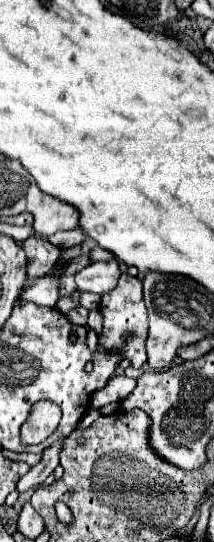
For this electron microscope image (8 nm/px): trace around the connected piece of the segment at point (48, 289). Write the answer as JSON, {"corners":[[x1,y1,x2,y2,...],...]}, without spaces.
{"corners":[[55,266,47,276,41,276,33,286,27,288,27,292,23,292,23,296,19,296,21,300,31,300,35,304,47,304,47,306,55,306,57,304,57,290,59,290,59,272,63,266]]}

